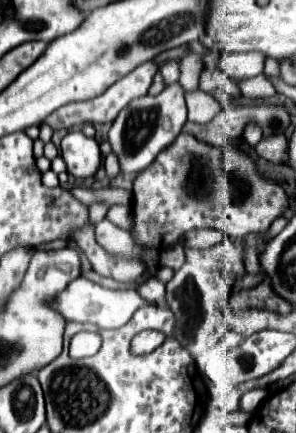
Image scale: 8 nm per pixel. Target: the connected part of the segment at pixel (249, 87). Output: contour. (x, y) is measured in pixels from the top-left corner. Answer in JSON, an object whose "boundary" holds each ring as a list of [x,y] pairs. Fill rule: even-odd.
{"boundary":[[[258,74],[256,78],[250,78],[250,80],[240,80],[238,86],[240,86],[242,96],[246,98],[270,98],[276,94],[274,86],[264,74]]]}

